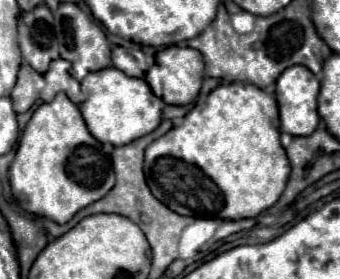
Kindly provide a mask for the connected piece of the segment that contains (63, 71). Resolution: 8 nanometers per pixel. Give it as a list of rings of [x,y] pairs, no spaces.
[[[56,59],[50,63],[50,69],[44,73],[46,87],[40,91],[42,101],[52,101],[56,93],[64,91],[70,101],[80,105],[86,95],[80,91],[80,83],[70,75],[70,63],[66,59]]]

